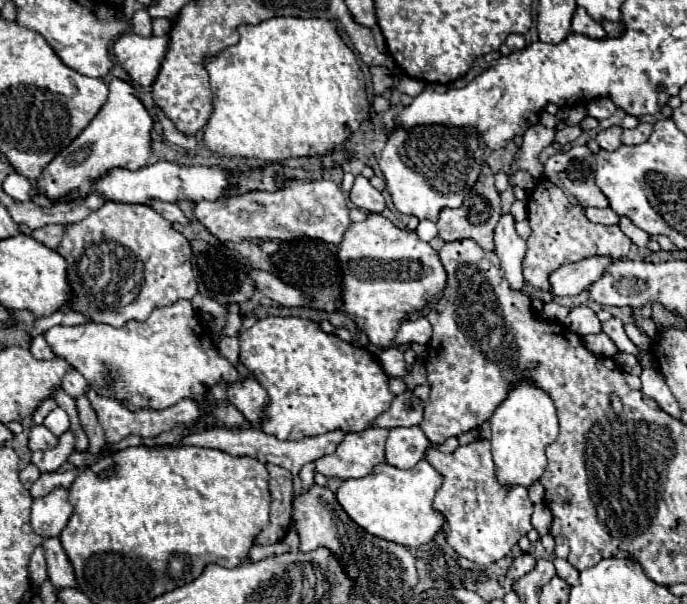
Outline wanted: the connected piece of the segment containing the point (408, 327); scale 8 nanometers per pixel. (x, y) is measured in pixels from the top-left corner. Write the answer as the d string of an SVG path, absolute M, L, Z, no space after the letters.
M418 318L412 322L404 322L398 330L398 338L394 340L392 346L396 344L429 344L432 336L432 326L426 318Z

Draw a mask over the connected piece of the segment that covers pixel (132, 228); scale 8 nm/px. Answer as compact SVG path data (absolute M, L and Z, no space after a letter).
M122 202L104 204L102 208L88 214L88 218L84 218L82 222L68 224L66 234L60 242L60 256L68 262L68 286L72 292L66 310L86 316L88 322L120 328L130 320L142 322L150 316L152 310L170 306L180 298L192 300L198 292L198 286L190 258L184 250L190 250L188 240L152 208L144 204Z

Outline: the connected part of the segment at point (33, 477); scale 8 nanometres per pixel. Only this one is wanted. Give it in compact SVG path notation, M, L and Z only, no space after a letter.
M28 464L22 472L20 472L20 480L22 480L22 484L32 484L32 482L36 482L40 478L40 470L38 470L38 466L36 464Z

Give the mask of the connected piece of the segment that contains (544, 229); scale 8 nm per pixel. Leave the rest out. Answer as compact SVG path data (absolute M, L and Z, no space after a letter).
M538 178L534 190L528 198L528 220L532 226L532 236L528 238L528 250L522 260L524 278L540 290L548 290L548 274L562 264L578 262L590 256L606 256L612 260L620 260L628 254L632 242L618 226L602 226L592 224L584 210L572 206L566 194L552 184L548 178Z

